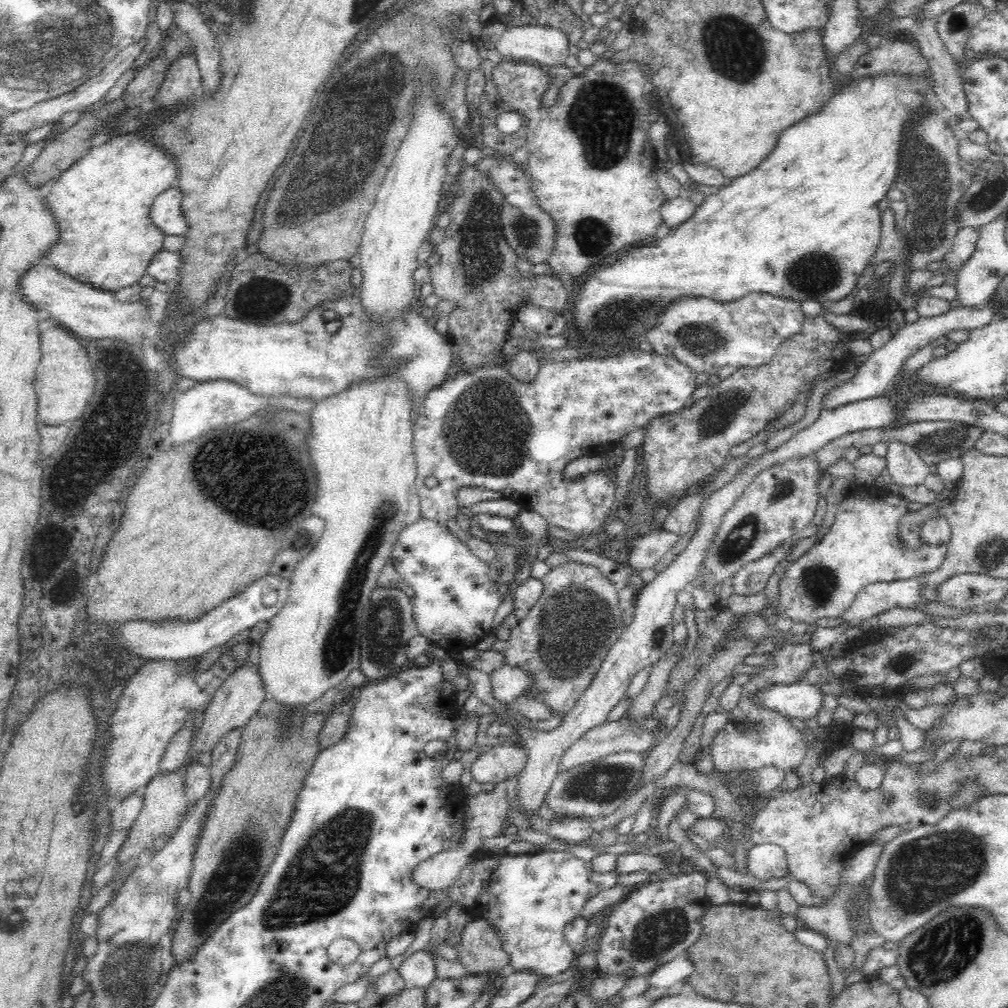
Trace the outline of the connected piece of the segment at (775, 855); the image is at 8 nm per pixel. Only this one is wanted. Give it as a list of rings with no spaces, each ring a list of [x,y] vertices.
[[[770,843],[748,845],[746,872],[756,891],[759,881],[768,885],[771,878],[784,878],[790,874],[786,852]]]

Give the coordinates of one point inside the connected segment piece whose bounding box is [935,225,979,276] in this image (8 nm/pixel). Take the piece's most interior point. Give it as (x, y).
(964, 244)

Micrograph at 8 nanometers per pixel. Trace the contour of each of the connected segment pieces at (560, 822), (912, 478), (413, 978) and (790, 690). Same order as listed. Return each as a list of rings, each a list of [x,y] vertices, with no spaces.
[[[539,816],[538,819],[536,817],[532,818],[530,826],[535,831],[550,835],[562,842],[575,845],[588,840],[588,838],[592,837],[592,834],[595,834],[590,820],[582,818],[573,820],[555,818],[548,823]]]
[[[892,440],[887,448],[888,472],[899,486],[920,486],[929,473],[929,467],[923,456],[910,443],[902,440]]]
[[[424,948],[412,952],[397,971],[402,975],[406,987],[428,987],[436,978],[433,958]]]
[[[798,681],[790,685],[774,685],[758,694],[758,702],[798,720],[816,718],[822,710],[824,692],[817,684]]]

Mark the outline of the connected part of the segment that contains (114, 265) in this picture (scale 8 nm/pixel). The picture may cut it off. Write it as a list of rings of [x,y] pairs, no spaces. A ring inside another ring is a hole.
[[[122,136],[112,141],[95,143],[65,170],[54,186],[45,190],[44,208],[56,220],[60,234],[56,242],[50,243],[43,250],[44,261],[60,273],[106,292],[115,293],[138,283],[151,258],[163,248],[165,236],[148,220],[148,209],[156,195],[162,190],[170,189],[174,178],[174,164],[164,154],[144,142]]]

